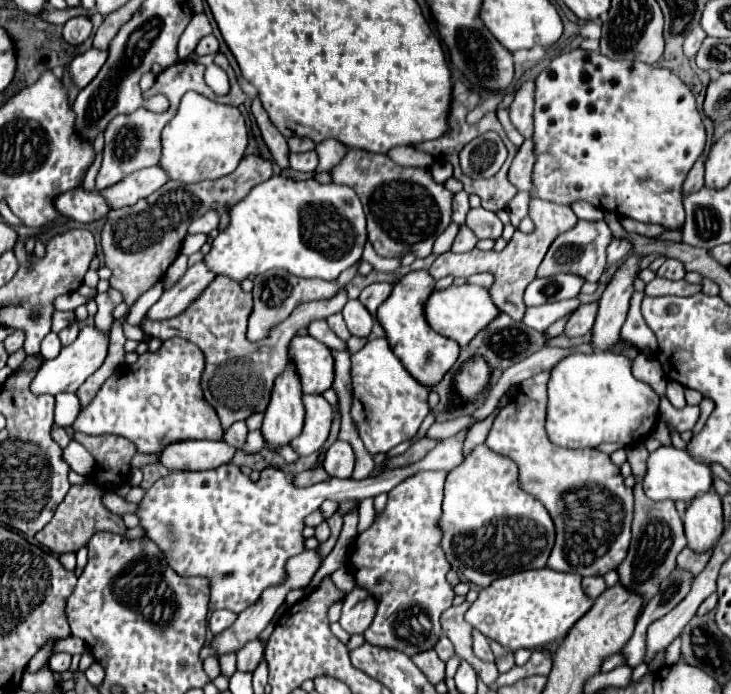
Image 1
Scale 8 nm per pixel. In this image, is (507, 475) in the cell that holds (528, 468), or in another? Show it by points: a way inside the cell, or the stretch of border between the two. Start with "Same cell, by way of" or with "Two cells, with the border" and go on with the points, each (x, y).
Two cells, with the border (484, 444), (489, 450), (501, 456), (506, 456), (517, 464), (520, 487), (527, 494), (534, 496), (543, 505)

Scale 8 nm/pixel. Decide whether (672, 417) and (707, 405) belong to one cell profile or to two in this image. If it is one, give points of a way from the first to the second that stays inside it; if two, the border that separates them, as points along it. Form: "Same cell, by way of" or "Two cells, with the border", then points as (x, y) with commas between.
Two cells, with the border (692, 431), (695, 427), (695, 424), (697, 423), (697, 420), (699, 419), (699, 407)

